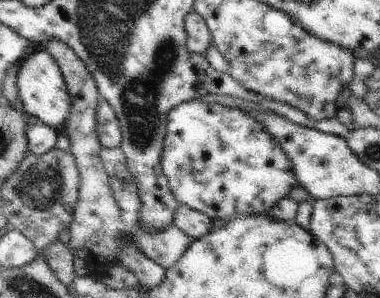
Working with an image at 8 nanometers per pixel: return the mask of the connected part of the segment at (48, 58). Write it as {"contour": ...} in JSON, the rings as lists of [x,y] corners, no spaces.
{"contour":[[[36,46],[19,66],[16,85],[20,109],[27,116],[36,116],[41,123],[61,131],[69,116],[71,99],[59,65],[44,46]]]}

